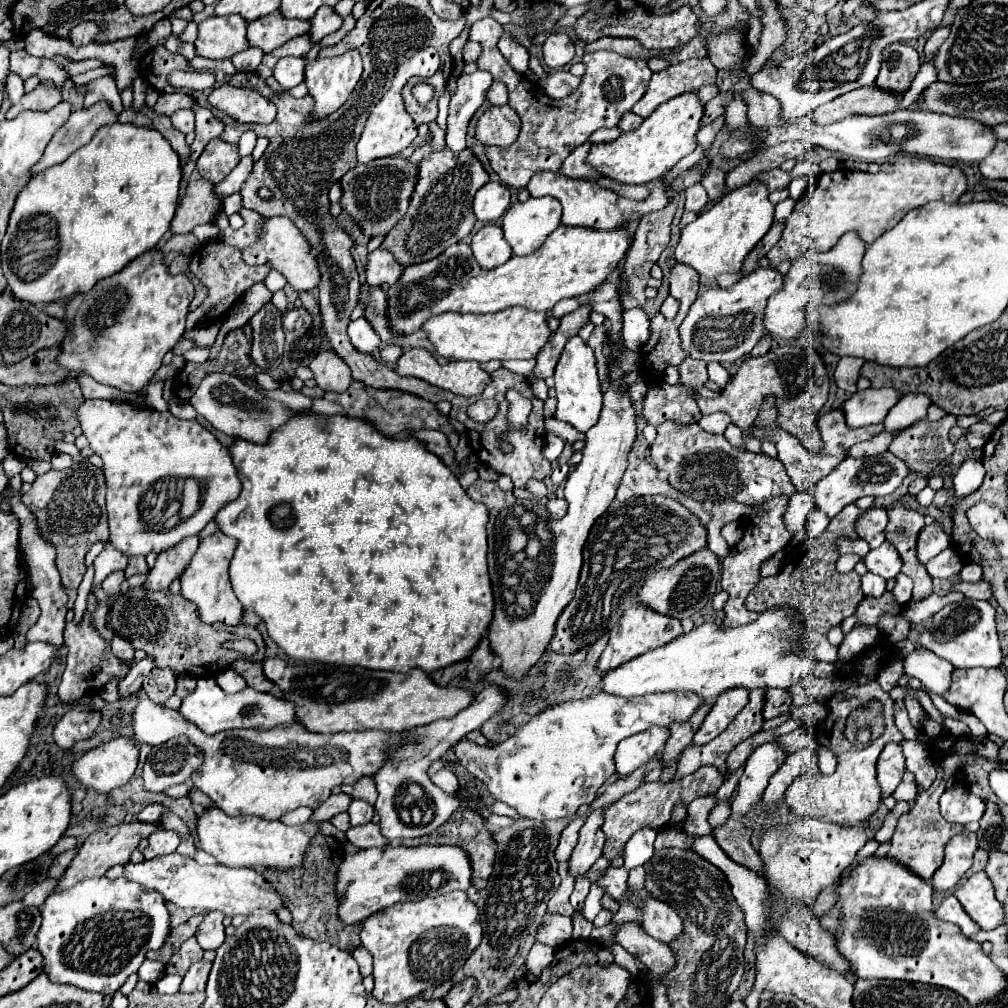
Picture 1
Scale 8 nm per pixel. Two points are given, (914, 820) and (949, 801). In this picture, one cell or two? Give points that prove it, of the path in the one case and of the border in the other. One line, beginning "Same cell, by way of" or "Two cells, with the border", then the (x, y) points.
Two cells, with the border (947, 788), (939, 799), (940, 814), (952, 824), (964, 825)

